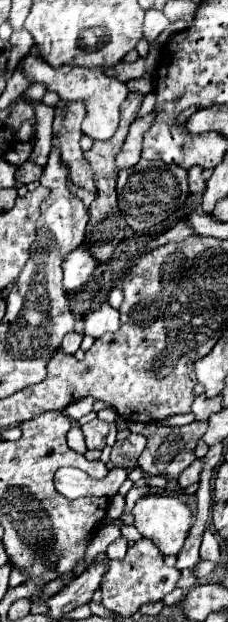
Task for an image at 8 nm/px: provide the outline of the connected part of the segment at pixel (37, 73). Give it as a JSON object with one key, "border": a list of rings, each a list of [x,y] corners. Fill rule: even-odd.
{"border":[[[34,53],[26,55],[18,67],[30,83],[44,83],[46,89],[58,93],[60,99],[68,99],[68,101],[80,99],[86,105],[86,119],[82,123],[84,135],[106,141],[116,133],[118,119],[120,119],[120,105],[128,97],[128,87],[122,81],[104,75],[100,69],[86,69],[86,67],[72,67],[72,65],[50,67]]]}

